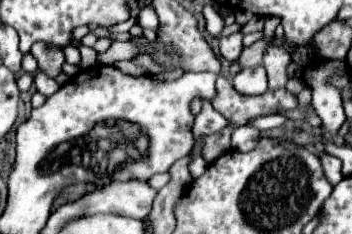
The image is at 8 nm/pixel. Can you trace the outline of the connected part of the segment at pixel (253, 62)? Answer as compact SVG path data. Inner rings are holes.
M258 40L258 42L254 42L252 46L244 48L244 50L242 50L242 54L240 54L240 58L238 58L238 62L242 64L242 68L248 68L248 66L258 66L258 64L262 62L262 54L264 54L266 46L268 46L268 42Z

